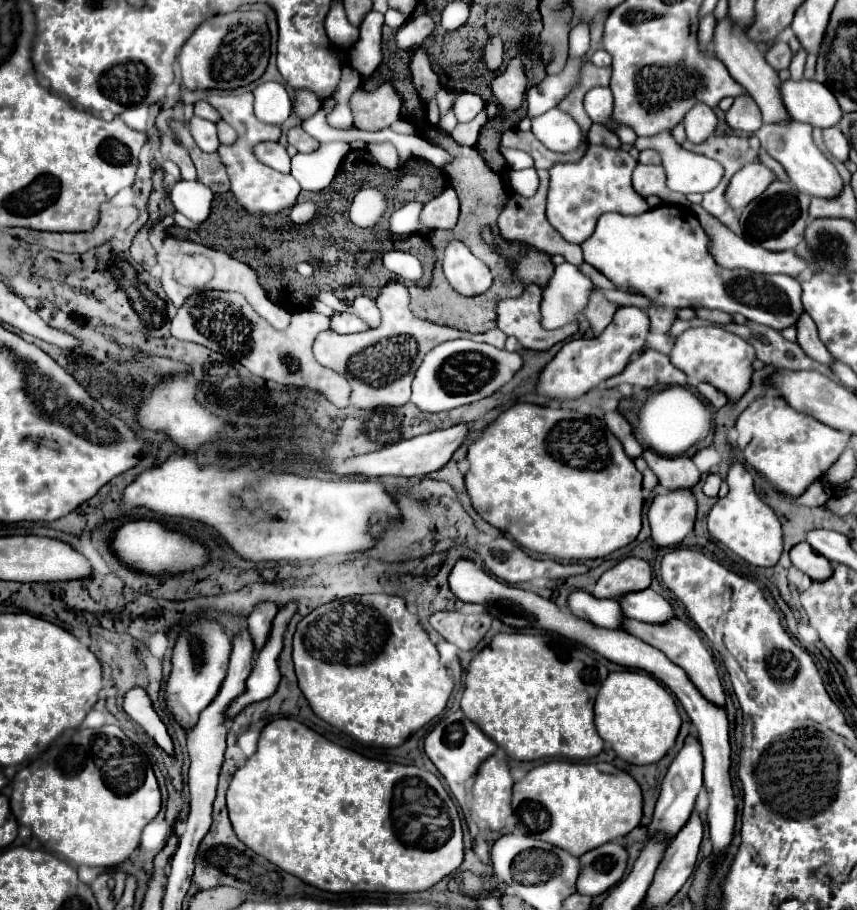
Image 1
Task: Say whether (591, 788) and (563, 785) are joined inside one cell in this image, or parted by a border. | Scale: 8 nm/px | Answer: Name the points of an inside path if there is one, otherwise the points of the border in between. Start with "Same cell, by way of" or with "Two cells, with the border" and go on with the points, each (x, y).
Same cell, by way of (561, 789)

